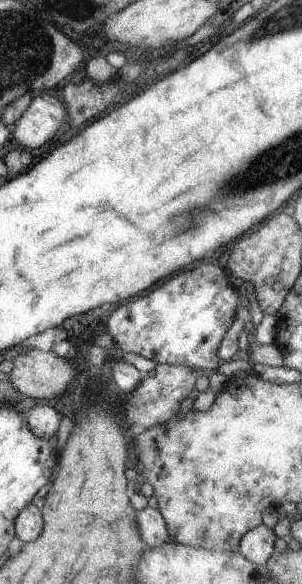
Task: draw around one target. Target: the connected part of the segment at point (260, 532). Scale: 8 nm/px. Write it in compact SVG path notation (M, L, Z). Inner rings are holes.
M262 524L246 534L241 540L238 551L245 559L252 560L254 564L265 565L275 551L275 537L273 529Z

